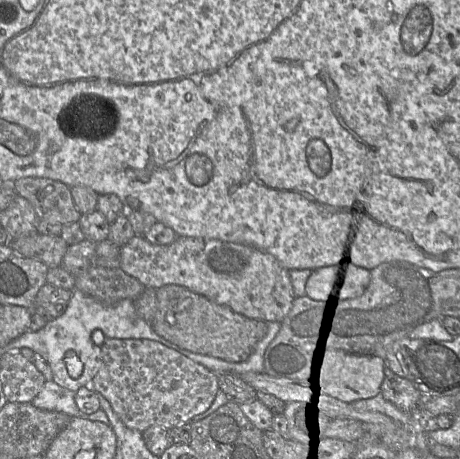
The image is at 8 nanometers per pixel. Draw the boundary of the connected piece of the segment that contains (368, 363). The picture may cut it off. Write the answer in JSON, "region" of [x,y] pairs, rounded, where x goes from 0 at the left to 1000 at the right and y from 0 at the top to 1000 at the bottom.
{"region":[[[739,769],[709,784],[680,830],[711,856],[754,878],[809,867],[828,856],[839,786],[820,773]]]}

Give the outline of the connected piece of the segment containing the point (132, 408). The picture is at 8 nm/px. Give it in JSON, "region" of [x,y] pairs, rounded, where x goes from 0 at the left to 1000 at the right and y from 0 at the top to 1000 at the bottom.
{"region":[[[230,736],[217,756],[220,795],[198,843],[228,865],[276,930],[304,941],[328,928],[372,935],[411,919],[459,887],[476,850],[474,815],[341,743]]]}

